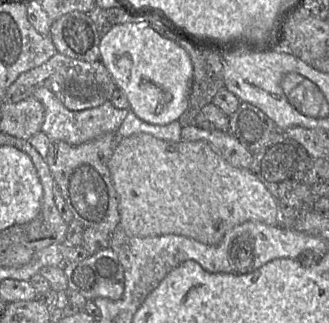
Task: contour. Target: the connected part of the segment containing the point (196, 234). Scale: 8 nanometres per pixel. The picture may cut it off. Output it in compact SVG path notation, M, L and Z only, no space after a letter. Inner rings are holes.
M147 133L133 134L119 140L108 167L119 199L118 227L129 236L176 234L216 245L227 231L246 221L281 224L278 202L264 184L249 170L230 165L205 141L171 142Z

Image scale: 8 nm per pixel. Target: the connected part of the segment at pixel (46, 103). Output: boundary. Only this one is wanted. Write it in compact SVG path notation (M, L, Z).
M46 87L37 88L33 97L44 107L44 120L40 131L45 133L51 141L64 141L71 145L80 145L107 133L115 133L125 120L130 109L117 109L111 101L103 105L83 111L71 111Z

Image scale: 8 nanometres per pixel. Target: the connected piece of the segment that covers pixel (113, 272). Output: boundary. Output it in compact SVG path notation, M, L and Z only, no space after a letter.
M111 248L100 250L79 262L65 262L62 267L67 277L68 289L80 293L87 300L93 301L97 297L119 300L123 295L124 270Z

